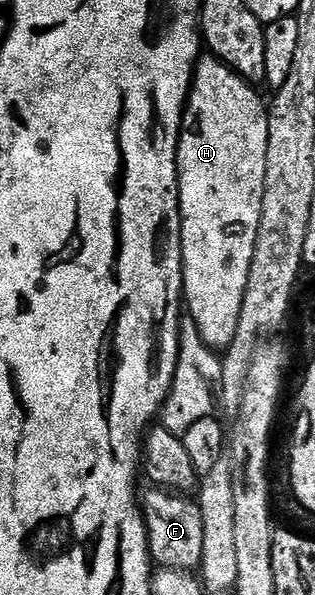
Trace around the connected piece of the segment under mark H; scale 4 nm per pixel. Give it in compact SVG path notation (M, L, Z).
M207 53L200 58L195 67L195 79L191 82L191 96L187 98L187 107L183 110L183 128L179 134L179 212L183 228L183 299L185 311L189 314L190 322L201 333L201 341L212 349L226 349L237 337L237 325L241 321L241 301L245 297L245 285L249 281L249 269L253 261L253 249L257 245L257 229L261 221L261 205L265 193L265 161L267 160L267 142L269 141L269 125L267 124L268 108L259 100L259 95L254 86L246 79L241 78L229 65L225 65L214 55Z

